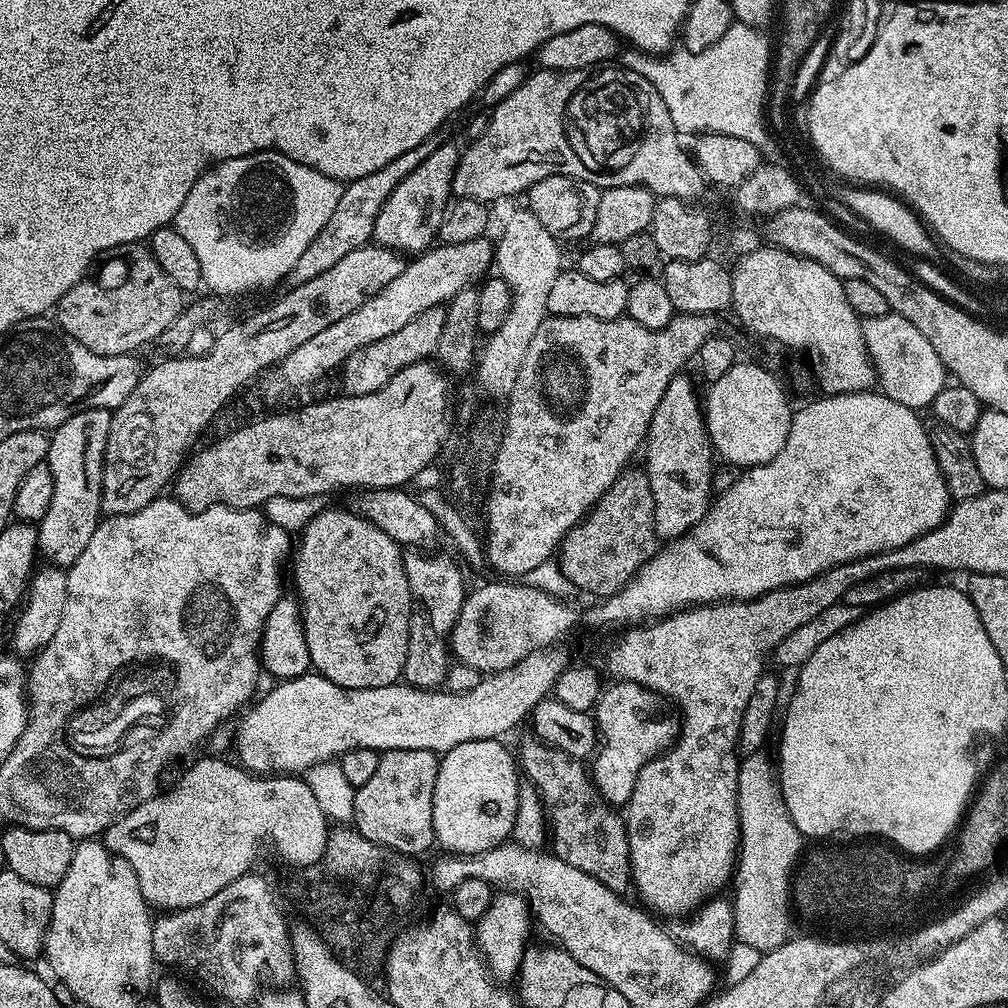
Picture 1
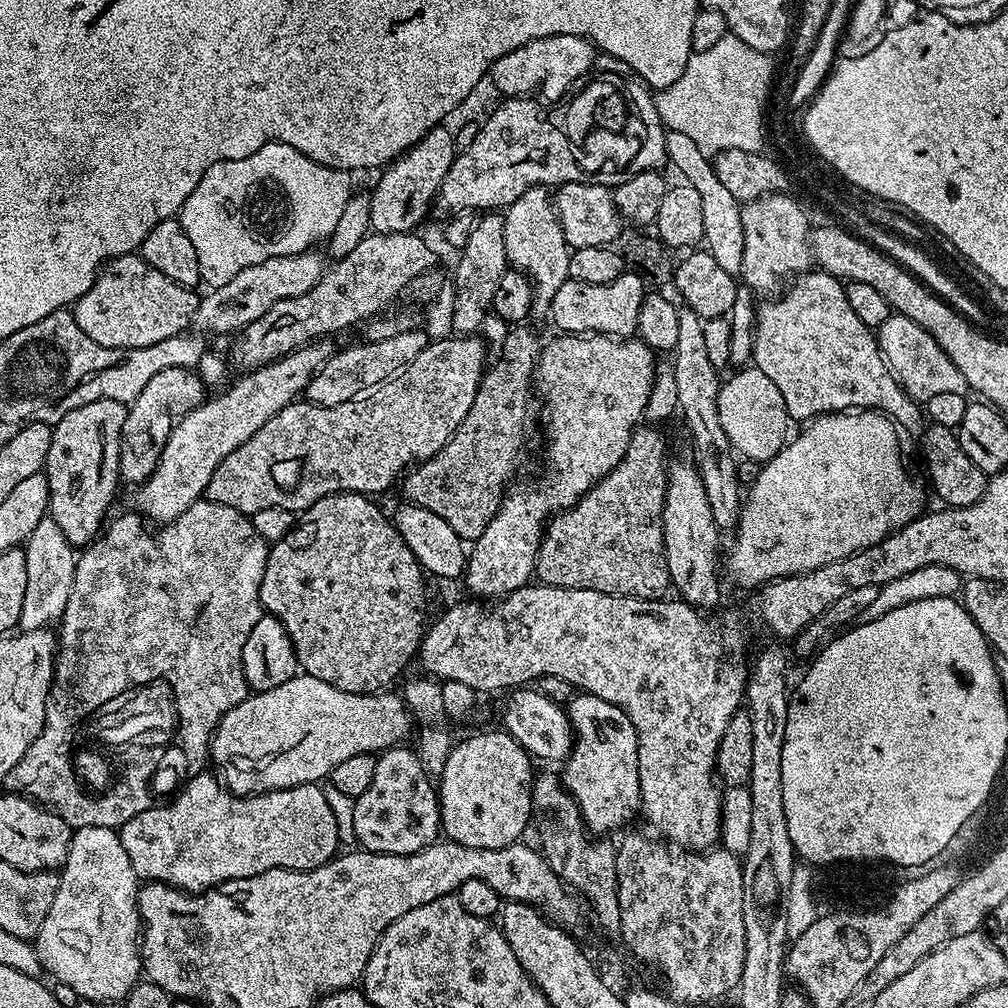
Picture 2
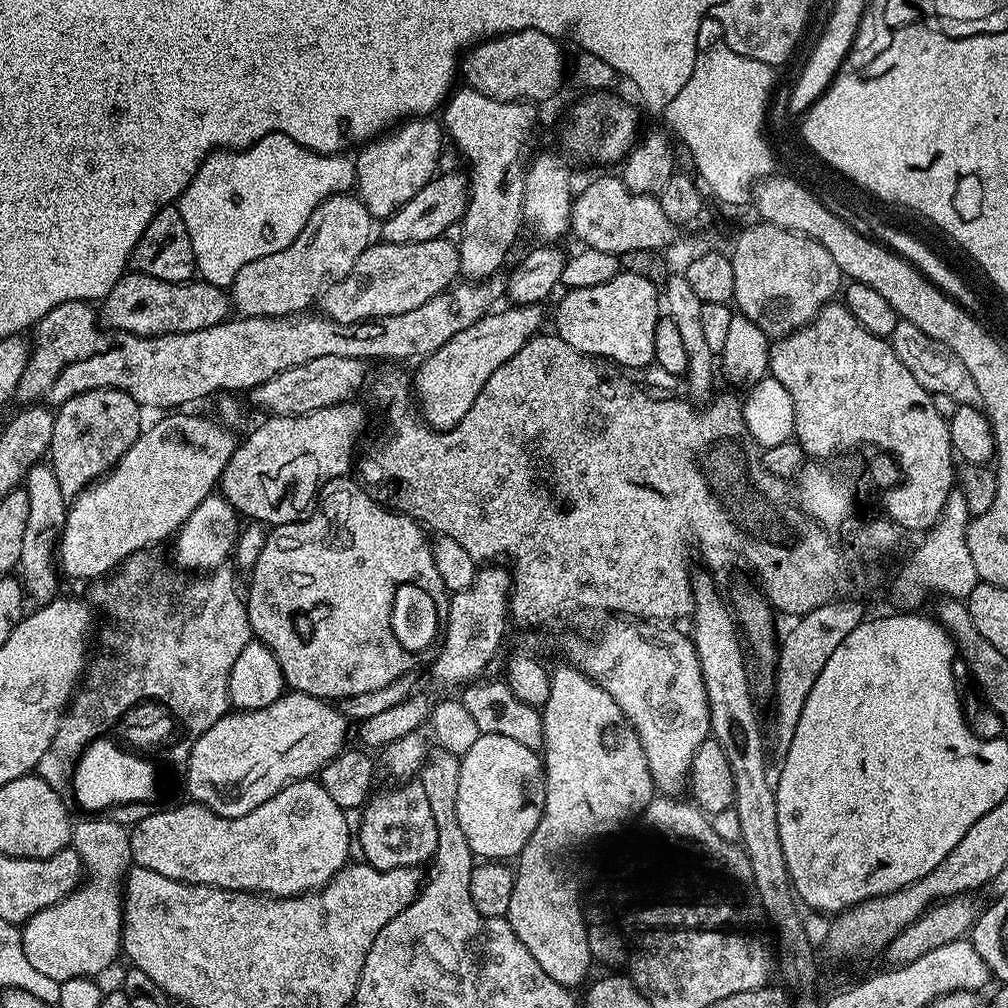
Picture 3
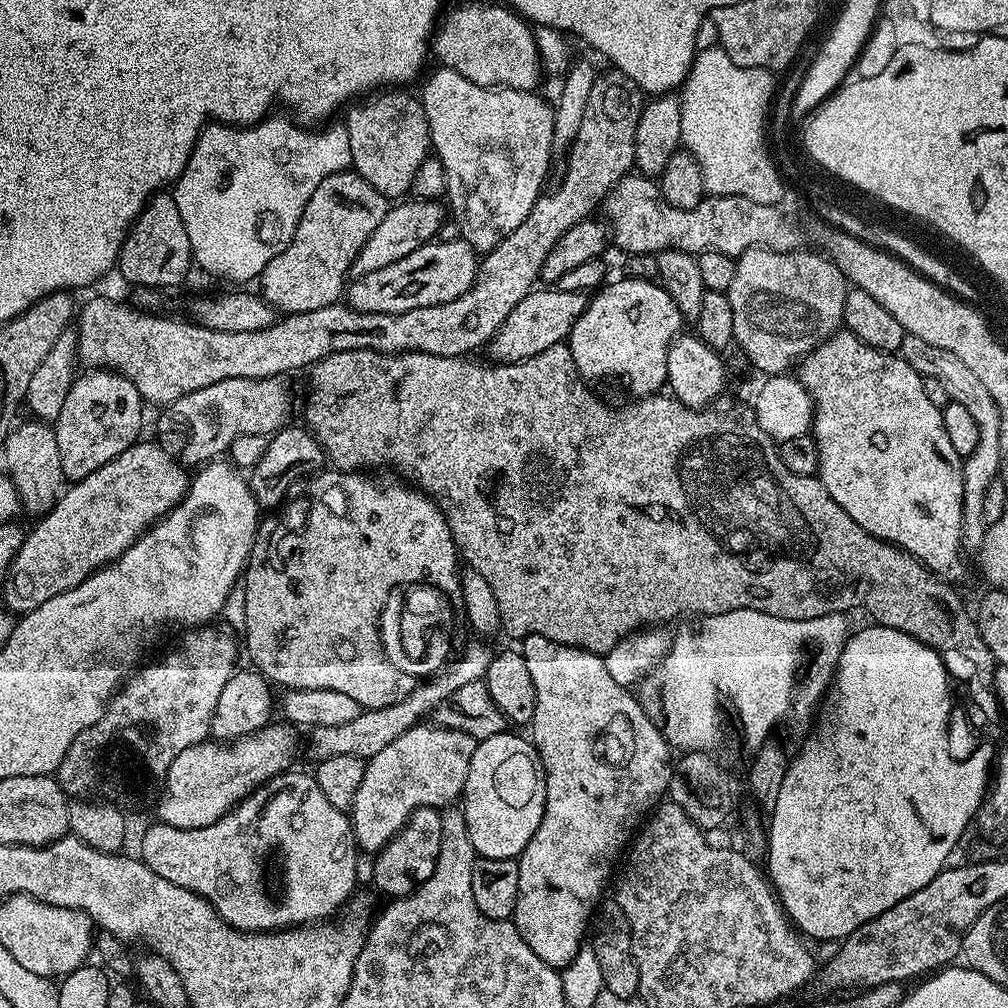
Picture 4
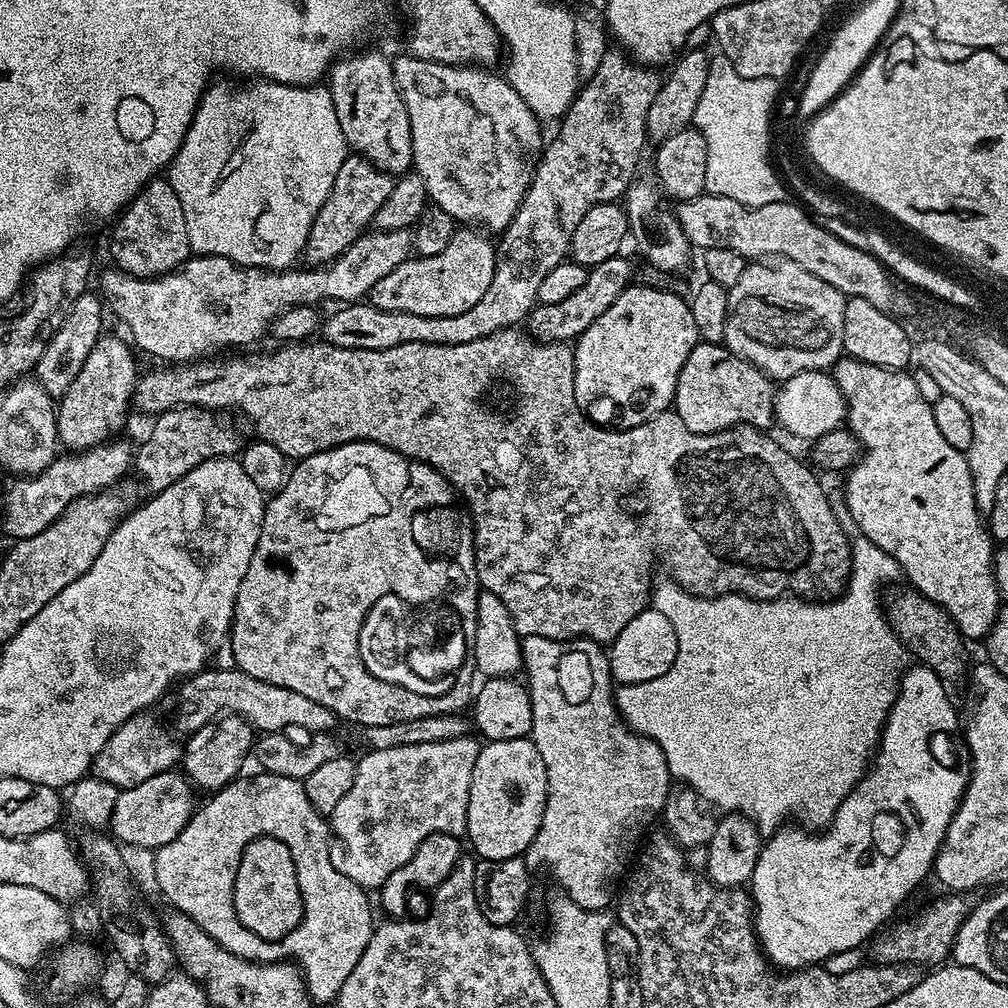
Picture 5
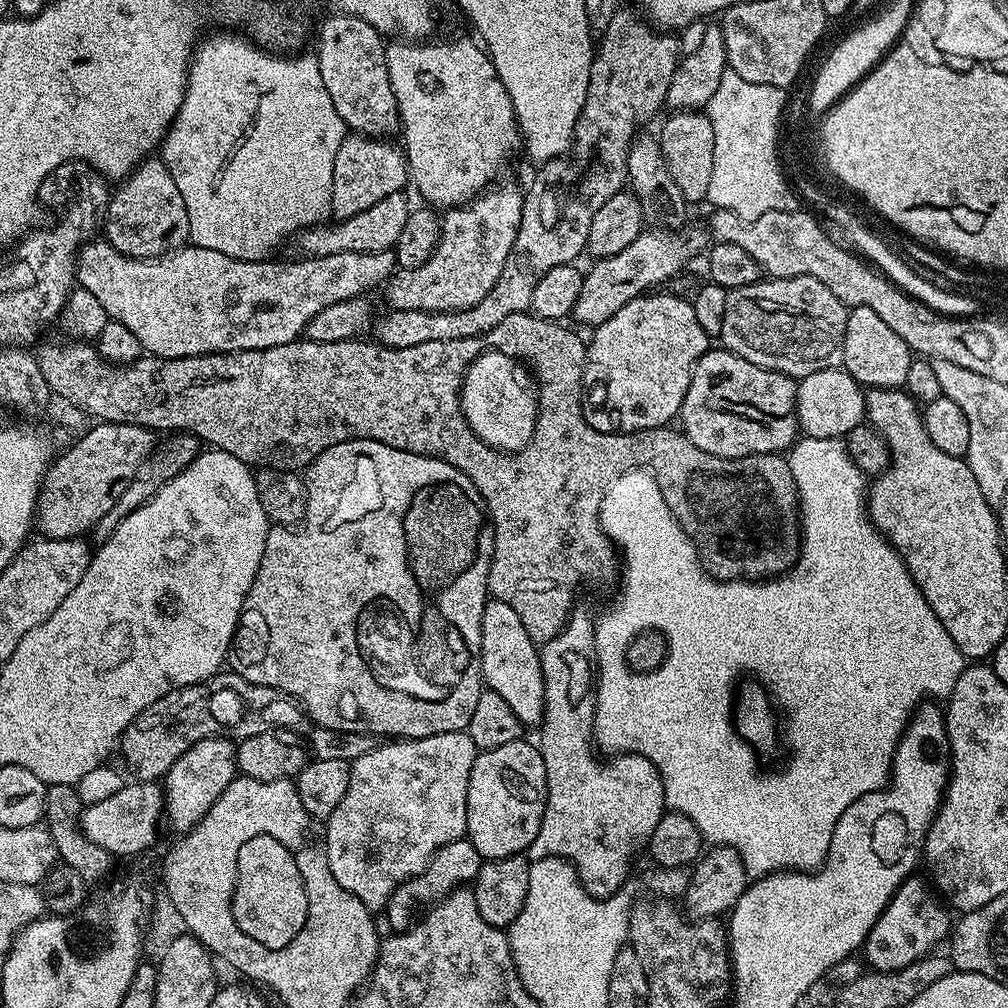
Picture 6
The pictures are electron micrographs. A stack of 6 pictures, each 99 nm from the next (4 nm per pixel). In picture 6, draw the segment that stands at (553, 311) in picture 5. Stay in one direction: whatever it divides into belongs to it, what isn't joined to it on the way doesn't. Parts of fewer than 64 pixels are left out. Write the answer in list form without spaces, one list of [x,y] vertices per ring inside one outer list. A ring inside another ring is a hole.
[[[660,226],[649,227],[641,232],[638,238],[634,238],[634,242],[630,242],[630,246],[626,246],[626,250],[613,256],[597,259],[593,263],[596,265],[584,272],[582,290],[578,294],[578,302],[574,302],[571,319],[576,319],[580,324],[589,324],[589,326],[606,322],[606,318],[614,318],[614,314],[618,314],[618,310],[622,310],[622,306],[626,306],[626,302],[630,302],[636,296],[642,296],[659,289],[656,288],[659,284],[660,287],[667,285],[669,280],[673,280],[677,274],[685,271],[689,267],[688,259],[700,248],[700,240],[696,236],[679,236],[676,232],[679,231],[665,230]]]

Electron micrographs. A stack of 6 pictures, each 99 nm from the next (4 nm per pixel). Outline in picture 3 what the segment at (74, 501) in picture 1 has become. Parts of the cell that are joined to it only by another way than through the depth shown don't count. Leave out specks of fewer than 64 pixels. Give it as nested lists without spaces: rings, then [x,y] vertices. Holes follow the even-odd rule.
[[[117,388],[86,390],[55,409],[54,438],[50,438],[48,456],[54,478],[58,478],[58,486],[66,498],[85,492],[130,450],[142,433],[140,412],[142,406]]]

